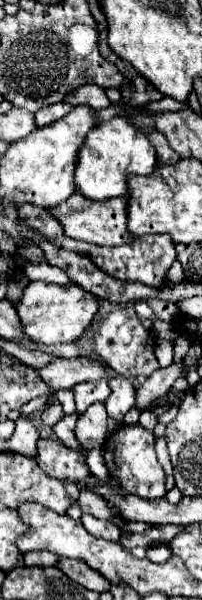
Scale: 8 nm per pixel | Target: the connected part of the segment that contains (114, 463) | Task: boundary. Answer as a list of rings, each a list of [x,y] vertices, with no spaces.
[[[119,424],[115,432],[103,444],[103,458],[109,470],[109,476],[119,482],[127,494],[135,494],[145,500],[159,500],[165,496],[165,472],[155,454],[155,436],[147,432],[141,424]]]

